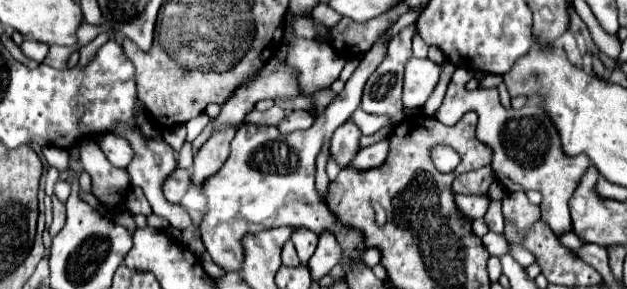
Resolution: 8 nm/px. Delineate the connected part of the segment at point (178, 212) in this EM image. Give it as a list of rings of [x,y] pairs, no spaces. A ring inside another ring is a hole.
[[[121,125],[121,127],[117,129],[117,135],[123,135],[123,137],[135,147],[135,159],[133,159],[133,161],[129,163],[129,167],[127,167],[129,183],[143,189],[147,201],[149,201],[151,207],[153,207],[153,213],[165,217],[165,219],[171,223],[171,227],[175,227],[175,229],[181,229],[181,231],[183,231],[183,229],[193,229],[193,221],[191,221],[189,213],[185,211],[185,207],[169,203],[169,201],[165,199],[165,195],[163,195],[163,183],[165,183],[167,175],[175,169],[175,151],[171,149],[171,145],[167,145],[165,141],[151,141],[151,139],[145,139],[145,137],[139,133],[139,129],[137,129],[137,131],[131,131],[131,127],[127,127],[127,125]]]

